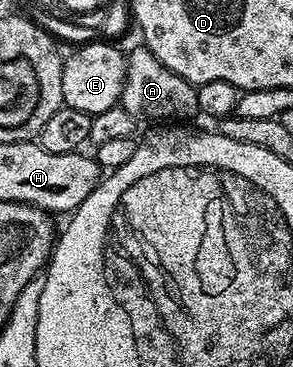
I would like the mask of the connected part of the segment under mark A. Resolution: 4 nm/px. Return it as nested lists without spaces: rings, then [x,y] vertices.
[[[137,45],[126,55],[126,81],[122,85],[119,106],[126,109],[137,121],[149,119],[152,125],[160,125],[165,121],[192,121],[188,119],[197,118],[200,106],[198,105],[198,93],[196,87],[178,73],[166,69],[154,53],[143,45]]]

